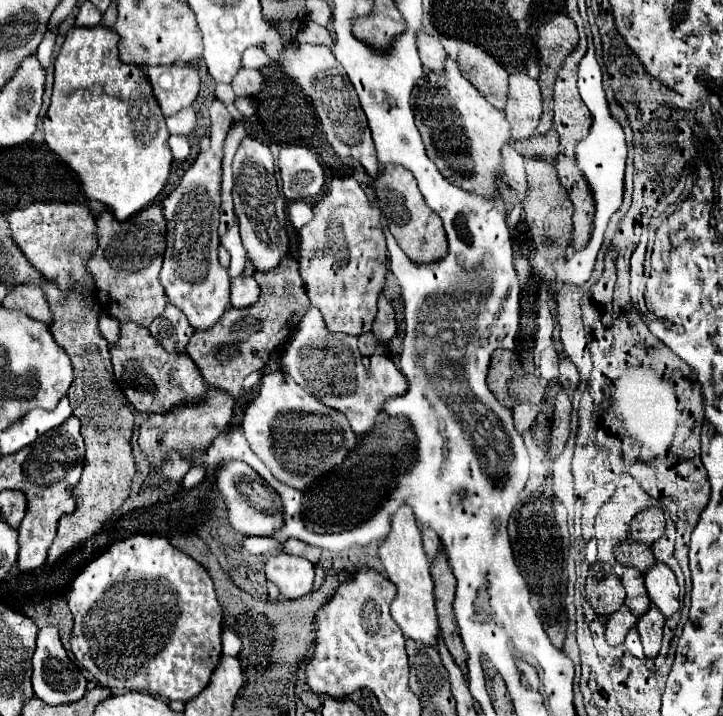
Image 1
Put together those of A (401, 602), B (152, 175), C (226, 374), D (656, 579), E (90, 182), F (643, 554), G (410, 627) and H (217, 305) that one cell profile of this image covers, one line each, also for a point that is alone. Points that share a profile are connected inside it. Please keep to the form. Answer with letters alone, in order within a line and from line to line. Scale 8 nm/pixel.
A G
B E
C
D
F
H

